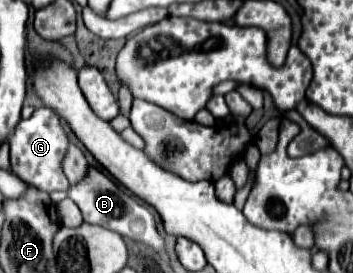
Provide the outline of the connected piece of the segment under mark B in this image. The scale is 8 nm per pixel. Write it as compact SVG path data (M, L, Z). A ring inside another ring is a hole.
M91 167L87 177L81 183L67 189L67 197L77 203L77 207L83 213L83 219L87 223L101 225L105 229L111 229L111 231L115 231L115 233L119 233L123 237L135 239L135 241L143 241L149 247L153 247L157 253L165 255L163 253L165 243L163 243L163 237L157 233L153 213L139 199L135 199L129 191L125 191L123 187L117 187L115 181L107 179L107 175L103 175L99 169Z

